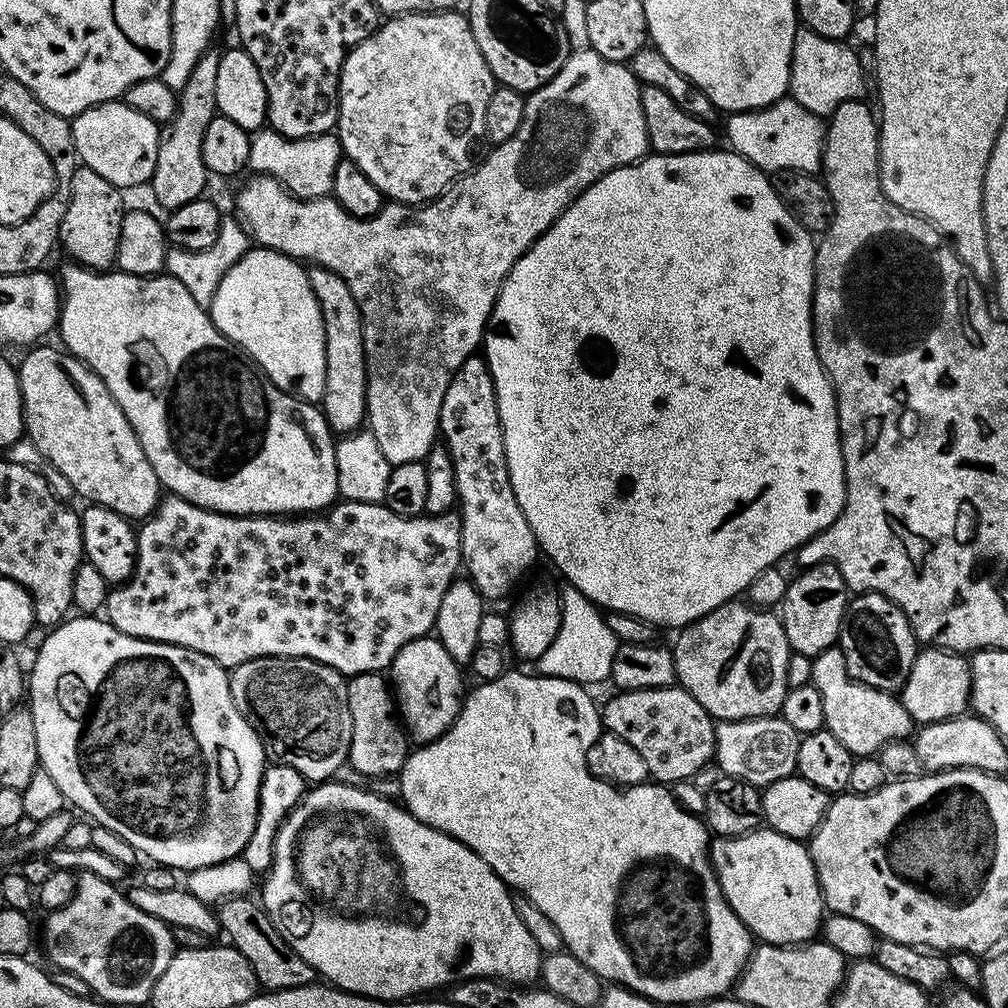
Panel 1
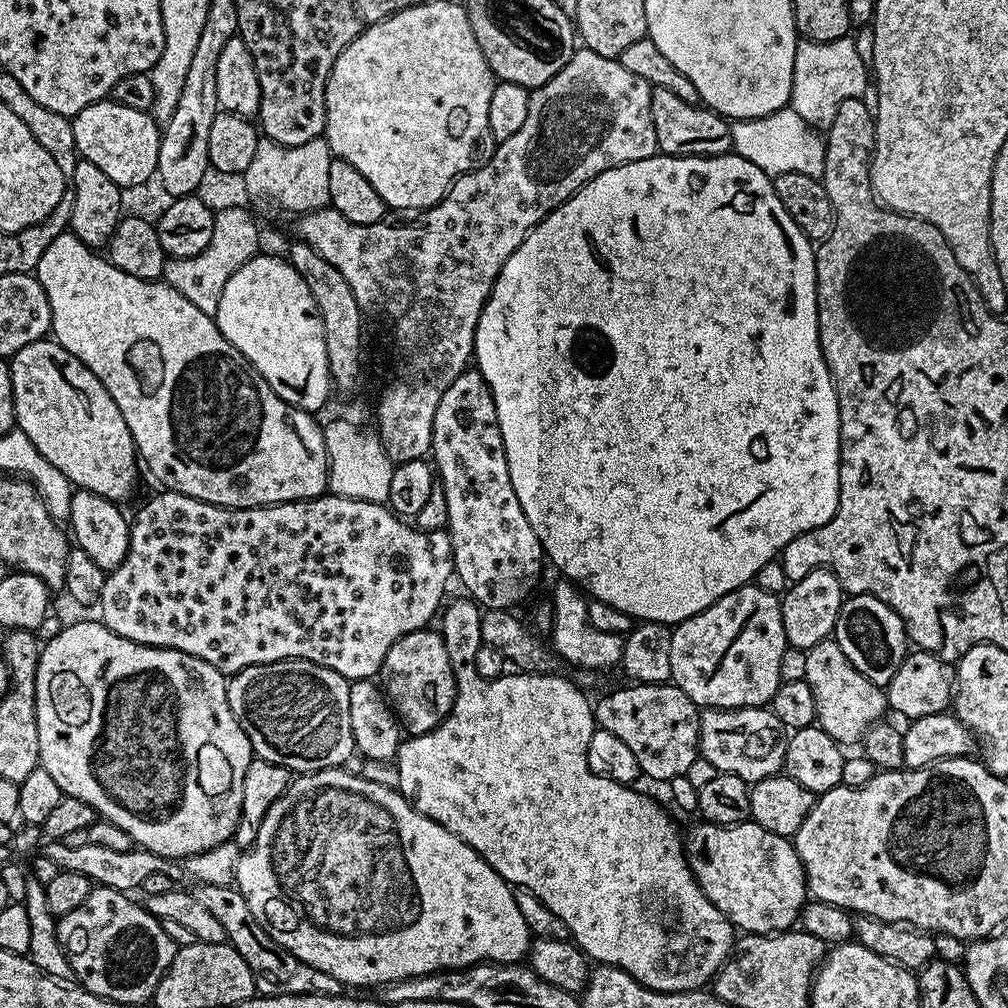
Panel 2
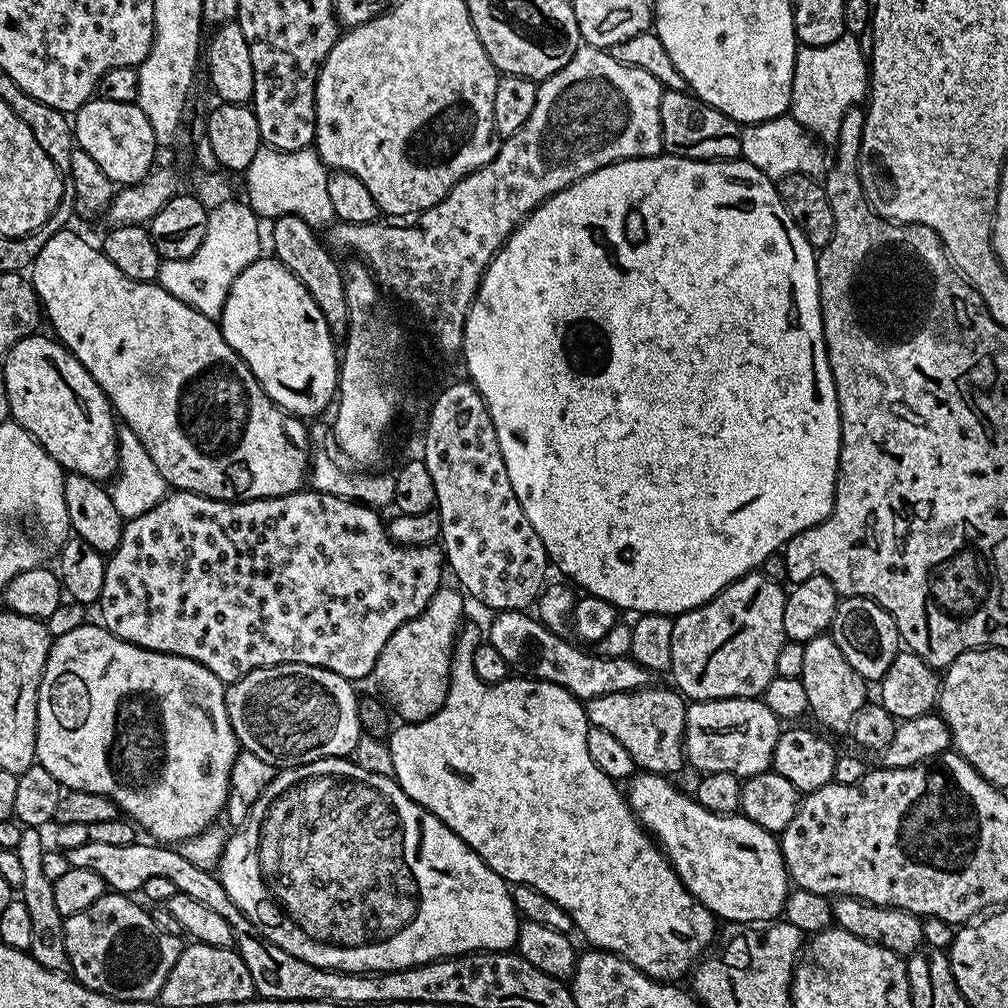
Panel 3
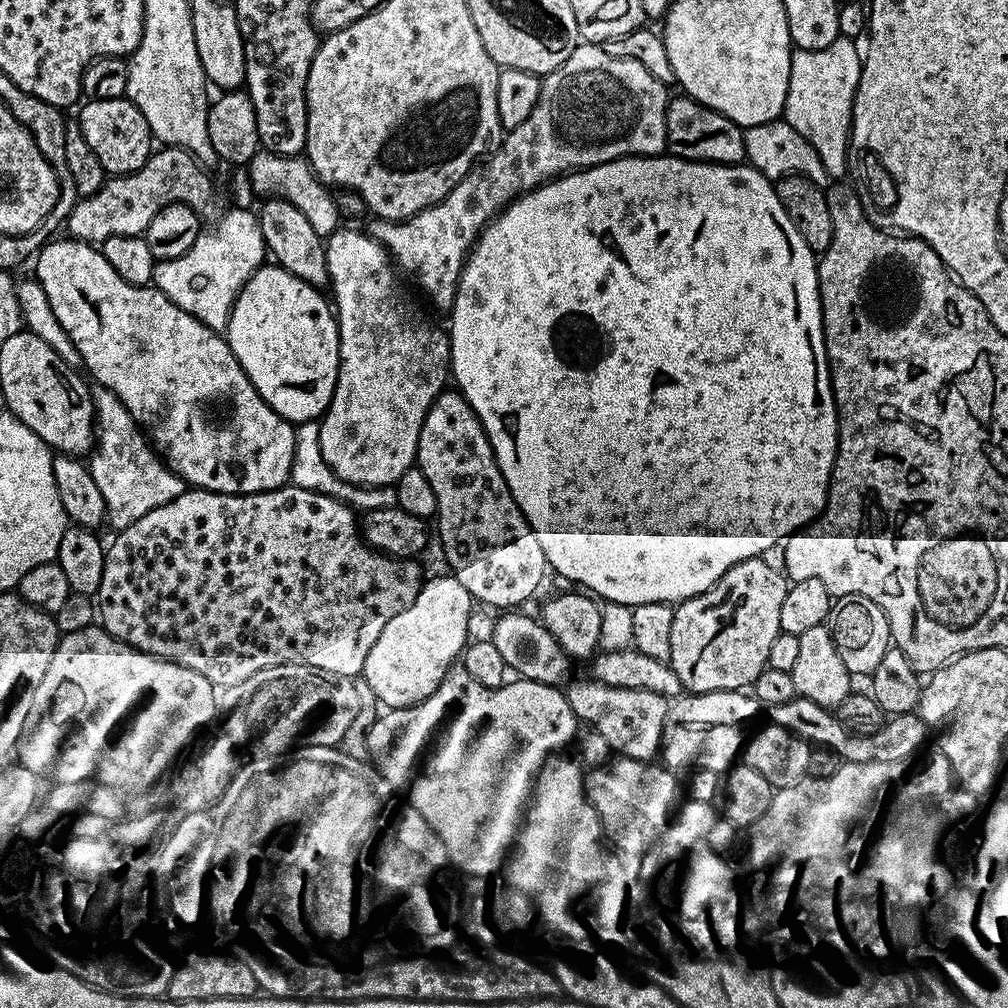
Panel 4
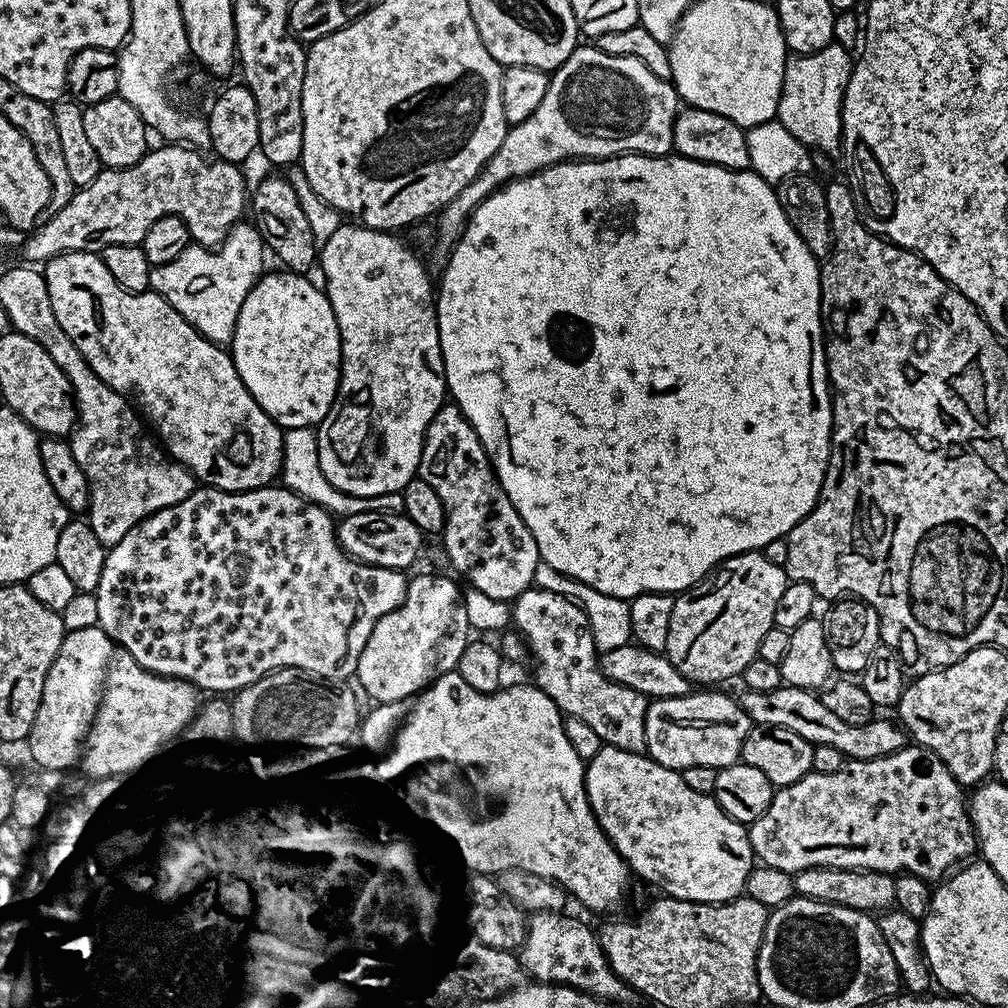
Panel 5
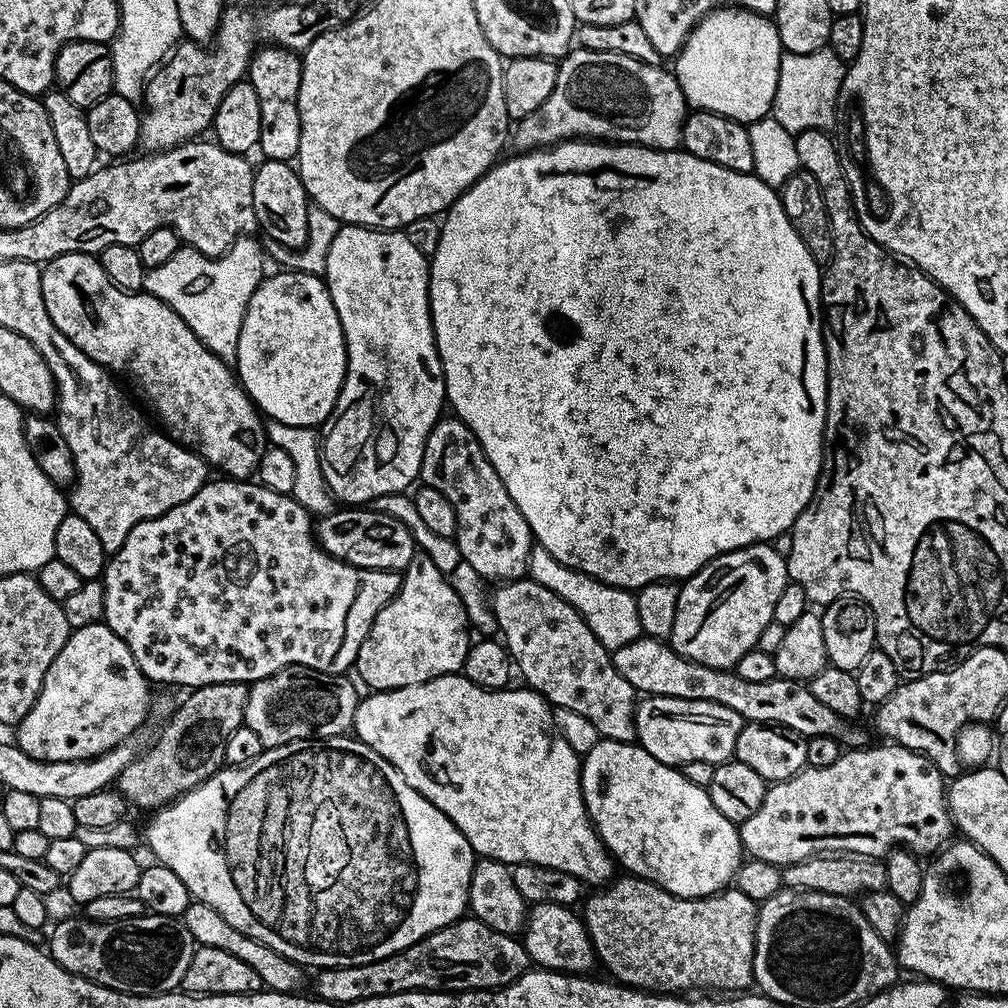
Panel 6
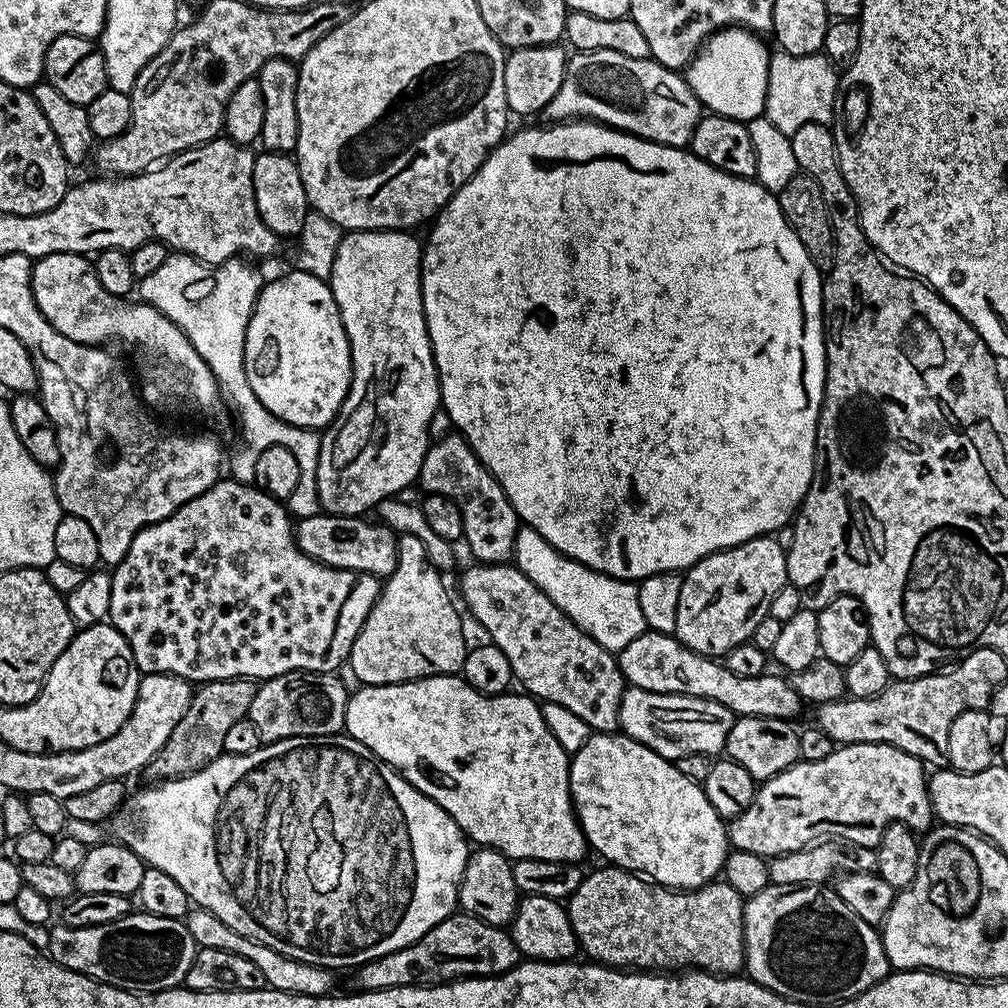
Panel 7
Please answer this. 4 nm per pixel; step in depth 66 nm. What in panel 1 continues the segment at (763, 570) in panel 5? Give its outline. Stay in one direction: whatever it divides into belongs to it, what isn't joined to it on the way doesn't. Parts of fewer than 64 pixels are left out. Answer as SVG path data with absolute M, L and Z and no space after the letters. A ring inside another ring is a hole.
M748 602L740 603L723 604L692 624L685 624L675 633L676 645L670 648L679 687L686 689L716 722L775 716L789 689L786 670L790 649L784 633L784 621L775 611Z

